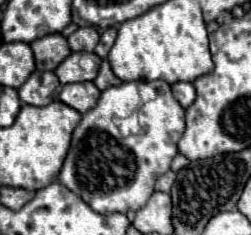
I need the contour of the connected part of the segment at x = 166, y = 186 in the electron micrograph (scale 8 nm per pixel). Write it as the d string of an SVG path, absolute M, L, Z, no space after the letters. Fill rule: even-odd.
M169 170L169 172L165 172L165 174L161 174L161 176L157 178L157 182L155 182L155 190L169 192L171 186L173 186L173 182L175 182L175 172Z

